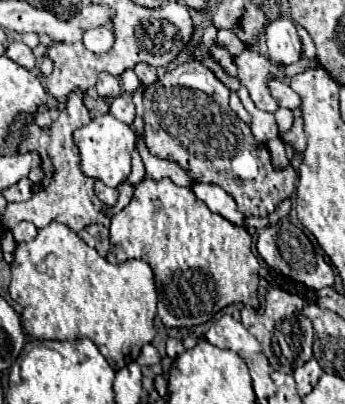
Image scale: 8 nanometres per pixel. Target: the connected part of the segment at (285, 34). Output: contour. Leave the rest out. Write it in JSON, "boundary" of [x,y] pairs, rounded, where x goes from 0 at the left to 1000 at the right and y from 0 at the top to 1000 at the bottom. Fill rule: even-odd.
{"boundary":[[[806,42],[771,67],[771,106],[777,106],[777,141],[794,161],[841,161],[858,156],[875,136],[870,126],[870,92],[858,67],[841,47]]]}

